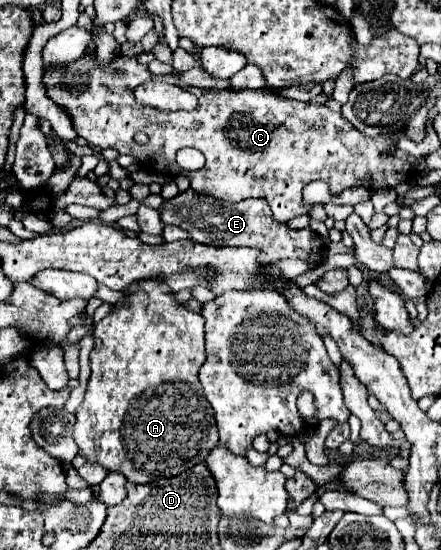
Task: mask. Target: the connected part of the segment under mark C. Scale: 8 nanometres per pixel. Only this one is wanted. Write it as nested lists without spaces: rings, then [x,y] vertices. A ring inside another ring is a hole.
[[[91,56],[89,60],[79,58],[77,62],[55,66],[53,70],[45,72],[43,82],[47,86],[47,96],[69,112],[75,132],[83,136],[91,146],[115,148],[119,154],[133,154],[141,166],[161,170],[161,172],[169,170],[171,174],[183,174],[175,162],[175,152],[183,146],[193,146],[201,150],[207,158],[201,170],[191,172],[191,188],[197,194],[205,194],[205,196],[225,200],[225,202],[241,202],[247,196],[265,198],[277,222],[289,222],[295,216],[311,212],[311,204],[303,204],[301,190],[313,180],[327,182],[331,194],[337,196],[347,188],[359,188],[359,186],[367,190],[395,188],[401,182],[407,182],[407,176],[413,172],[413,164],[409,160],[395,156],[399,140],[407,136],[405,128],[393,134],[379,134],[377,138],[367,138],[359,130],[353,130],[353,126],[349,126],[349,122],[345,122],[341,114],[331,112],[327,106],[313,104],[313,102],[297,102],[297,100],[281,96],[279,92],[271,88],[241,90],[241,92],[229,92],[229,90],[217,90],[217,88],[191,88],[191,92],[199,98],[197,110],[159,112],[153,108],[139,106],[133,98],[135,82],[147,80],[147,78],[149,78],[147,66],[139,64],[135,58],[127,60],[127,58],[117,56],[107,68],[101,68],[95,62],[95,56]],[[117,68],[125,72],[123,78],[113,74]],[[135,132],[149,134],[149,142],[143,146],[137,144],[133,140]],[[383,150],[387,150],[387,158],[379,160],[379,154]]]

